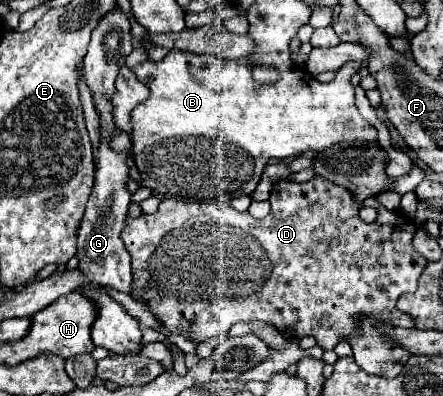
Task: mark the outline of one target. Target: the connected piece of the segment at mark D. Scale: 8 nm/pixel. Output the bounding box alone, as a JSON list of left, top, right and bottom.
[122,176,426,378]

